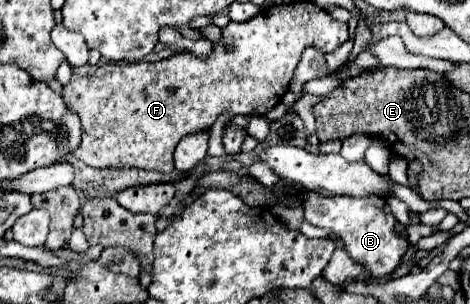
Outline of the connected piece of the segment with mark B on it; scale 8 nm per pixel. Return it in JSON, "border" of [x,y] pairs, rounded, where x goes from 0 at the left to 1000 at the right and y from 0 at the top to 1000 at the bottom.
{"border":[[[645,632],[640,651],[645,717],[679,750],[696,750],[717,763],[730,796],[734,822],[751,849],[755,868],[772,875],[777,895],[794,908],[823,908],[832,901],[853,849],[870,816],[870,783],[849,770],[840,737],[840,711],[819,651],[755,651],[755,645],[683,645],[674,632]]]}

